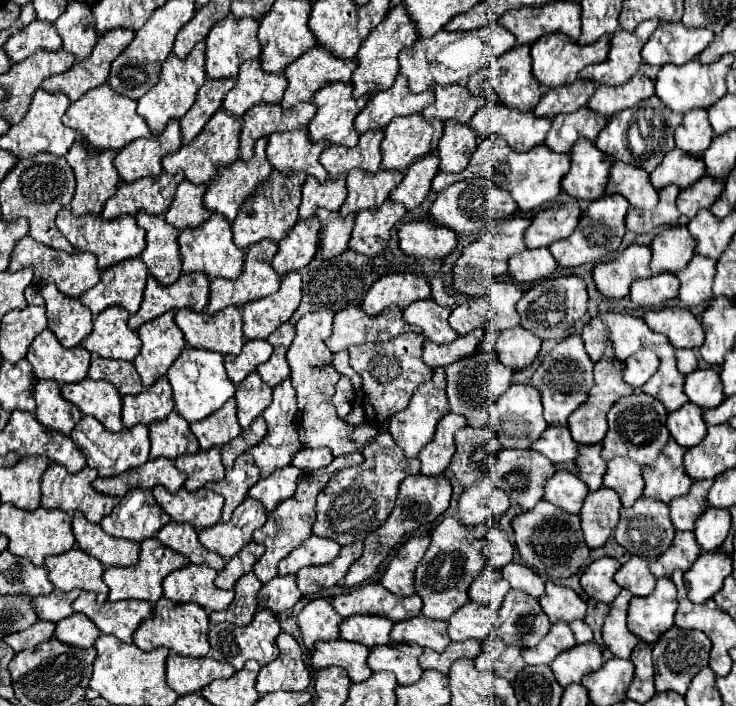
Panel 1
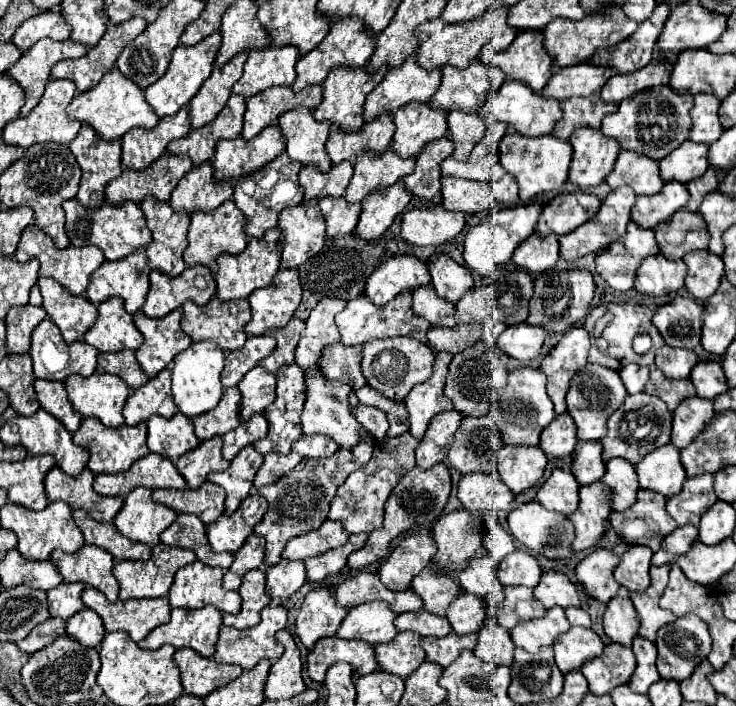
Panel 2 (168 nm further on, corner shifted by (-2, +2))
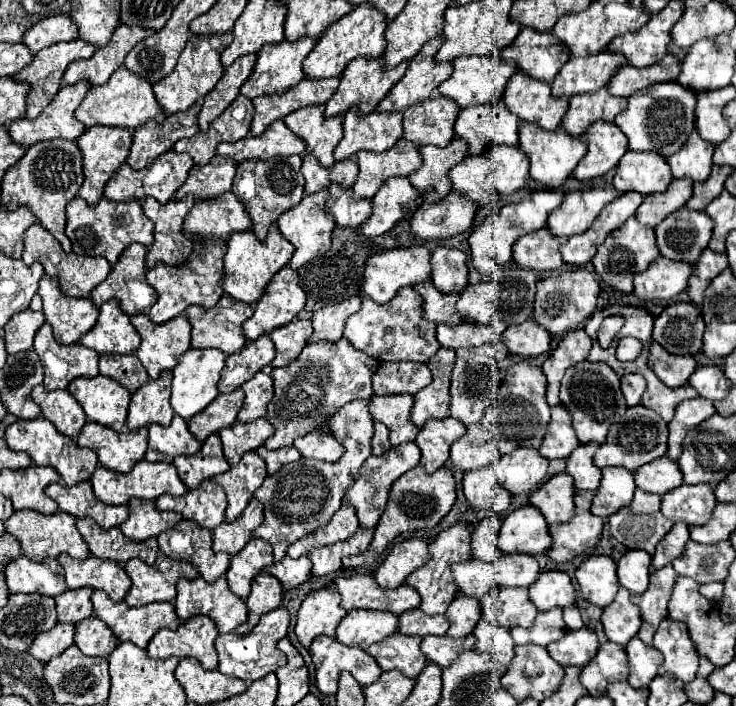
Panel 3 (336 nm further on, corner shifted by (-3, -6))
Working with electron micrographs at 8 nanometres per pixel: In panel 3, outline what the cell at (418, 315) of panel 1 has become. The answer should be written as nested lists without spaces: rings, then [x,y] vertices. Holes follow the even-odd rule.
[[[430,281],[422,283],[422,285],[416,285],[414,291],[422,297],[424,305],[422,305],[422,311],[428,321],[434,321],[434,323],[444,323],[444,325],[458,325],[462,323],[462,317],[458,315],[456,311],[456,301],[458,301],[458,293],[440,293]]]

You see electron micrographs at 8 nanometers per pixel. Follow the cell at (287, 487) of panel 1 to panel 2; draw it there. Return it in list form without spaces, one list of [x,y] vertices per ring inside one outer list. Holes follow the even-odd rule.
[[[291,451],[289,455],[281,455],[281,453],[269,453],[265,455],[265,461],[261,465],[261,469],[255,475],[255,487],[263,487],[269,485],[273,481],[277,481],[281,475],[285,475],[287,471],[291,471],[297,463],[301,463],[301,455],[297,451]]]

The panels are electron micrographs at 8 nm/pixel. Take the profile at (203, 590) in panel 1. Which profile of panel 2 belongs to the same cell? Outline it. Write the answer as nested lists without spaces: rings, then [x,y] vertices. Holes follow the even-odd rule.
[[[201,561],[181,567],[169,591],[171,607],[199,609],[215,605],[223,613],[237,613],[241,609],[241,597],[237,591],[223,589],[223,569],[211,567]]]

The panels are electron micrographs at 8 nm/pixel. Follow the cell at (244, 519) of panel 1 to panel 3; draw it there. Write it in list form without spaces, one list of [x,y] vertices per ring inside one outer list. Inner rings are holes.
[[[250,499],[244,513],[234,523],[222,523],[212,531],[214,537],[214,551],[224,551],[230,555],[236,555],[242,551],[242,547],[250,541],[252,531],[262,523],[262,503],[258,499]]]

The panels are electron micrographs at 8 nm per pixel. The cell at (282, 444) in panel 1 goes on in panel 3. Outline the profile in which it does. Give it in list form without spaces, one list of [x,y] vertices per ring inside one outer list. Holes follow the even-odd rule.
[[[340,339],[336,343],[306,345],[296,361],[292,361],[288,367],[272,371],[276,397],[268,405],[266,419],[276,431],[264,443],[264,447],[270,451],[290,447],[296,437],[314,431],[318,423],[322,425],[344,403],[354,399],[370,399],[374,395],[372,375],[376,369],[378,359],[354,349],[346,339]]]

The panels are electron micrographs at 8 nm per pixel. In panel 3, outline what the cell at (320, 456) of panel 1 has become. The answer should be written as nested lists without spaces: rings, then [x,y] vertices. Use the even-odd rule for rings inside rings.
[[[312,431],[312,433],[296,439],[294,447],[302,453],[302,457],[320,459],[320,461],[328,461],[328,463],[334,463],[344,455],[344,447],[338,445],[338,439],[334,439],[334,435],[330,435],[330,433]]]

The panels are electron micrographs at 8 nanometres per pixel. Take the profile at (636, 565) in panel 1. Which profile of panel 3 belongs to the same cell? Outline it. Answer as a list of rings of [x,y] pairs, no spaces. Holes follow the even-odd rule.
[[[626,551],[618,561],[618,581],[630,593],[644,593],[648,587],[652,557],[646,551]]]

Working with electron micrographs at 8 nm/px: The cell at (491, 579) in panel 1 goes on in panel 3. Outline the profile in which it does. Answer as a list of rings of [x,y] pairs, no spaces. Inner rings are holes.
[[[480,559],[454,563],[452,575],[454,575],[454,581],[460,587],[460,591],[468,597],[482,599],[494,587],[490,565],[486,561],[480,561]]]

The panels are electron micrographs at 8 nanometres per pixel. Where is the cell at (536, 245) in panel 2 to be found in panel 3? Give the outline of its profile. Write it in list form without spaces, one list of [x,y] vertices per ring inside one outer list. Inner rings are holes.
[[[548,229],[524,235],[514,245],[514,261],[532,271],[562,269],[562,257],[558,247],[566,243],[566,237],[554,237]]]

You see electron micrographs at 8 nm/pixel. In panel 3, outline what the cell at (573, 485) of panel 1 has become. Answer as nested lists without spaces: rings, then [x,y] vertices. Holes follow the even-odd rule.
[[[558,473],[530,495],[530,505],[540,509],[548,523],[566,523],[574,517],[574,493],[570,475]]]

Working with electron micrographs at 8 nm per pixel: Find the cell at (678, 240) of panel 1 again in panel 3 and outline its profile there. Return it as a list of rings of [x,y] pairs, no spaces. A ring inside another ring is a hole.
[[[678,209],[656,227],[658,249],[662,257],[694,265],[710,243],[712,227],[714,223],[706,213]]]

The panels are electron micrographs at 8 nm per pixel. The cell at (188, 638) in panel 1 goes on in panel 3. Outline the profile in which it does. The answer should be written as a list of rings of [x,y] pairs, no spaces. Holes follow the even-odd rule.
[[[198,615],[184,623],[178,629],[160,629],[150,645],[148,657],[152,659],[166,659],[166,657],[194,657],[202,663],[204,669],[216,669],[218,657],[214,649],[214,639],[218,637],[216,623],[206,617]]]

